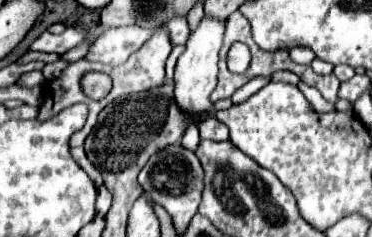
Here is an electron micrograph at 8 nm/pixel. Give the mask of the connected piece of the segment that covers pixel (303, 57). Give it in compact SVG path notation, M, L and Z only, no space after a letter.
M295 47L295 49L291 49L289 53L291 53L291 59L293 59L295 63L307 63L307 65L309 65L309 63L315 59L313 51L307 49L307 47Z

